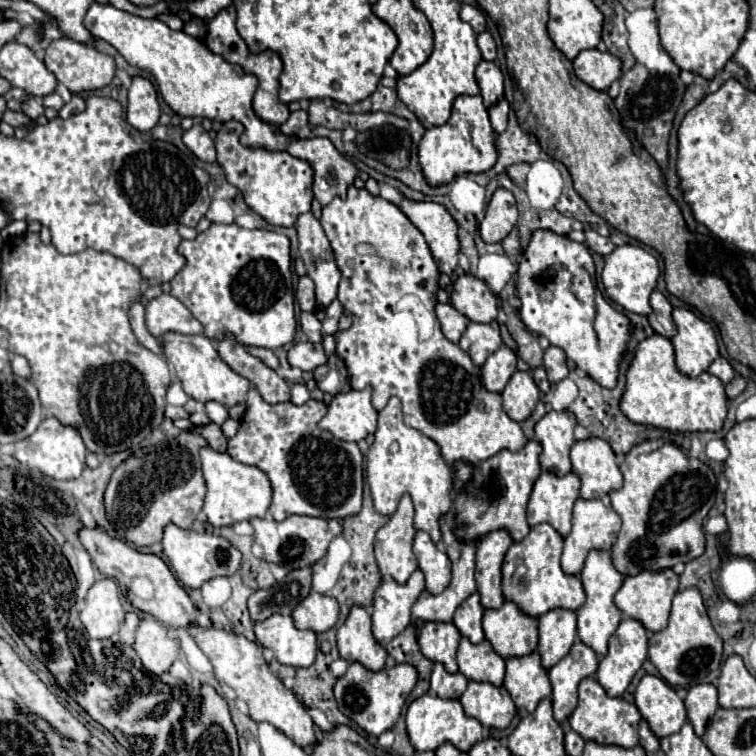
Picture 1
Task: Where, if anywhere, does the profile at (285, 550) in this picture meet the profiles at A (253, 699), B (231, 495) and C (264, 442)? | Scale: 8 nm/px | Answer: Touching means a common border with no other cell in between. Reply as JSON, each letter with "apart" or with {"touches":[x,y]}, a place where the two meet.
{"A":"apart","B":{"touches":[259,517]},"C":{"touches":[305,515]}}

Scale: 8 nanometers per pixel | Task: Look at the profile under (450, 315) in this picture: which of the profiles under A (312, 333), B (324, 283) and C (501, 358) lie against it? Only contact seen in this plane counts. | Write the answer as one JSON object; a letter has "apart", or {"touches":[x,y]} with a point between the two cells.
{"A":"apart","B":"apart","C":"apart"}

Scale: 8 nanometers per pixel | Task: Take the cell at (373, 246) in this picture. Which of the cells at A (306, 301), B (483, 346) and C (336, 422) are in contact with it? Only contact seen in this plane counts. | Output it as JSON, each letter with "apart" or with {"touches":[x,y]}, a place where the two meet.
{"A":"apart","B":{"touches":[468,354]},"C":{"touches":[370,395]}}

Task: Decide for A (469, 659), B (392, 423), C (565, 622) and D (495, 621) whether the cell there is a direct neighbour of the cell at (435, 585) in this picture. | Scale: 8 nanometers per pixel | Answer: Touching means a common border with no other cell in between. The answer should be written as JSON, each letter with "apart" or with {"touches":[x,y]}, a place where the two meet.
{"A":"apart","B":{"touches":[429,535]},"C":"apart","D":"apart"}

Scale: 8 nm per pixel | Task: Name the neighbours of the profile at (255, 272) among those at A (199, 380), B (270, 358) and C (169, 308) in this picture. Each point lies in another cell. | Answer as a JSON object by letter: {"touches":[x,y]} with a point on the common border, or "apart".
{"A":{"touches":[208,337]},"B":{"touches":[263,347]},"C":{"touches":[187,309]}}

